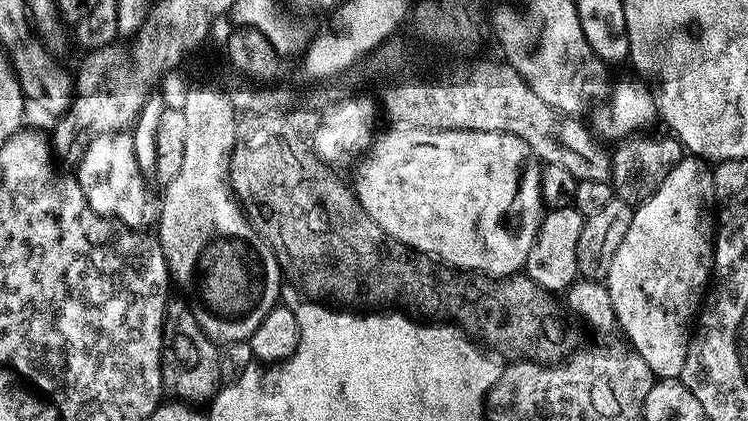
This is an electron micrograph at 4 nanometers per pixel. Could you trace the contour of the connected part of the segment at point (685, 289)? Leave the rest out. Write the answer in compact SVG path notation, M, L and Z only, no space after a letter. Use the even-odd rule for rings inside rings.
M691 154L685 155L684 159L676 163L674 170L670 170L670 174L666 174L666 182L662 182L662 186L658 186L656 193L644 203L635 205L632 221L630 222L630 230L626 230L626 238L622 238L622 246L618 246L618 250L614 250L614 262L610 262L606 287L610 294L610 302L614 306L616 324L618 328L621 328L628 335L628 340L632 343L629 344L631 351L641 356L646 362L646 366L650 366L653 377L661 380L674 380L682 374L682 366L686 366L690 325L693 323L694 317L705 299L706 289L710 284L712 249L714 247L714 189L712 187L712 174L713 169L705 161Z

